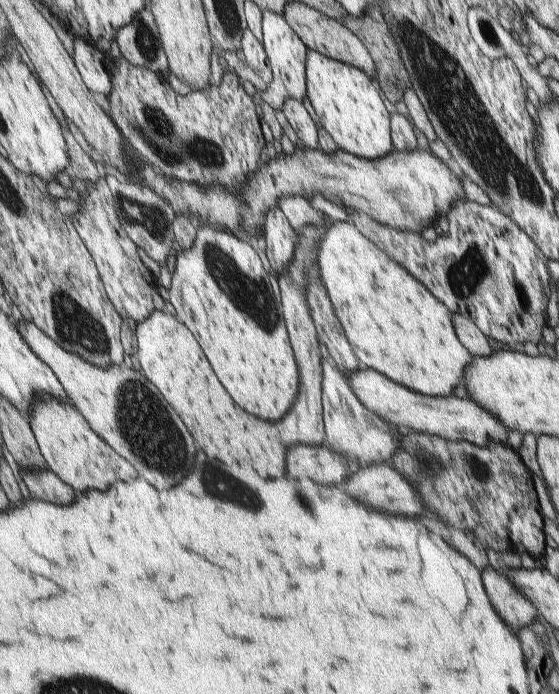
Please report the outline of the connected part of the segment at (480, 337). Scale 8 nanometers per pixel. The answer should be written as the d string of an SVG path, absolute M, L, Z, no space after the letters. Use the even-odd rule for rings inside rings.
M453 314L452 322L460 344L462 344L473 357L487 357L493 353L488 338L480 332L480 329L472 320L461 314Z

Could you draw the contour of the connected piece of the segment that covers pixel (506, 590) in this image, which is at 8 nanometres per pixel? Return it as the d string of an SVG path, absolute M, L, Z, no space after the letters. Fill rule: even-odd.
M490 566L481 570L484 578L484 588L488 592L488 598L492 594L492 606L496 614L512 628L512 632L520 632L526 628L524 624L532 624L538 616L537 607L524 594L520 594L503 572L498 572Z

